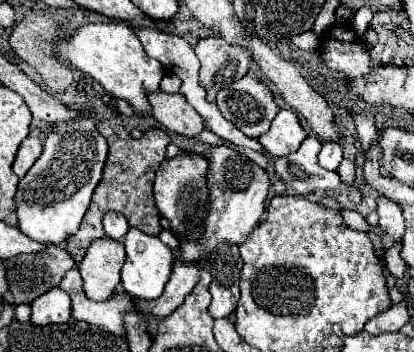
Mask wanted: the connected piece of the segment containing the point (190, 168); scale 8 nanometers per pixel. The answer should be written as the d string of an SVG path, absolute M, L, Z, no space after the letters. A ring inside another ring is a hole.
M181 151L177 157L165 159L155 173L155 203L159 213L169 221L173 235L179 241L195 241L203 233L203 221L207 219L209 189L207 189L209 161L203 155Z

